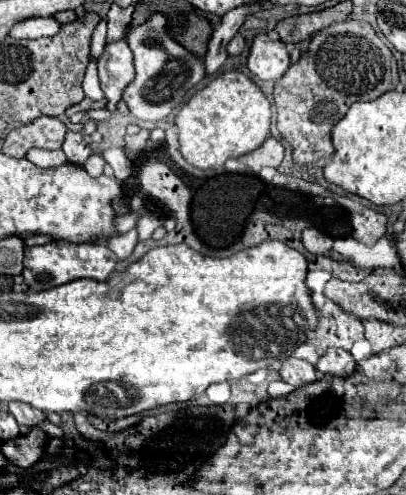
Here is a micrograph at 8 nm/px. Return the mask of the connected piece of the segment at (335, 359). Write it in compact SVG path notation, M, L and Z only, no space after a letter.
M329 349L323 357L319 357L315 369L319 373L333 373L333 375L353 373L355 359L351 357L351 353L347 353L343 349Z

